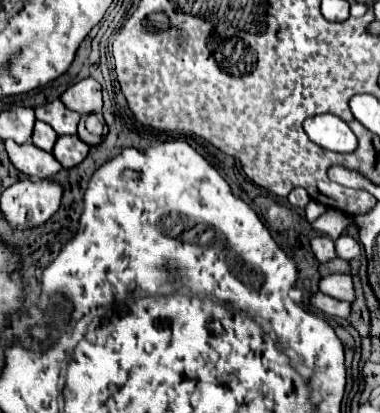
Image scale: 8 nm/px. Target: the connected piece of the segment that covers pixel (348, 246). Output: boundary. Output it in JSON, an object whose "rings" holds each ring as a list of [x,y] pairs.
{"rings":[[[341,235],[341,237],[335,241],[335,247],[337,247],[337,255],[343,257],[343,259],[347,259],[347,261],[359,257],[361,251],[363,251],[361,245],[359,245],[359,241],[355,241],[355,239],[349,237],[349,235]]]}

